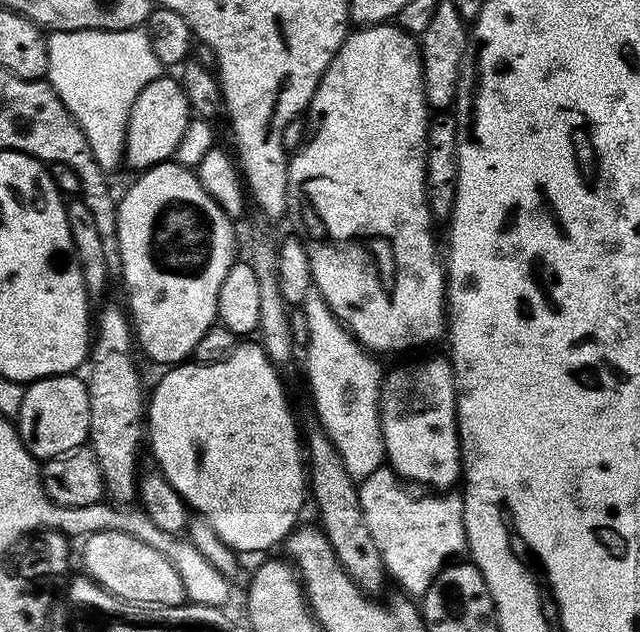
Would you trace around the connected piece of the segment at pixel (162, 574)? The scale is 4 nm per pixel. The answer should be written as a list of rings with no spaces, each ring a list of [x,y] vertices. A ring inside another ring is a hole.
[[[102,530],[83,541],[84,568],[89,577],[112,596],[132,600],[135,604],[178,606],[185,603],[182,577],[174,570],[174,562],[154,546],[125,532]]]

